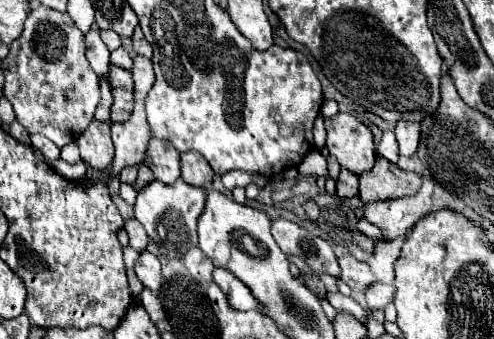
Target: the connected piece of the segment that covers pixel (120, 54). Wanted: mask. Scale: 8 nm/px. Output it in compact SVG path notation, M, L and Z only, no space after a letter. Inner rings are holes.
M120 47L120 49L116 49L116 51L112 51L112 63L114 65L118 65L118 67L122 67L122 69L132 69L132 59L130 59L130 55Z

